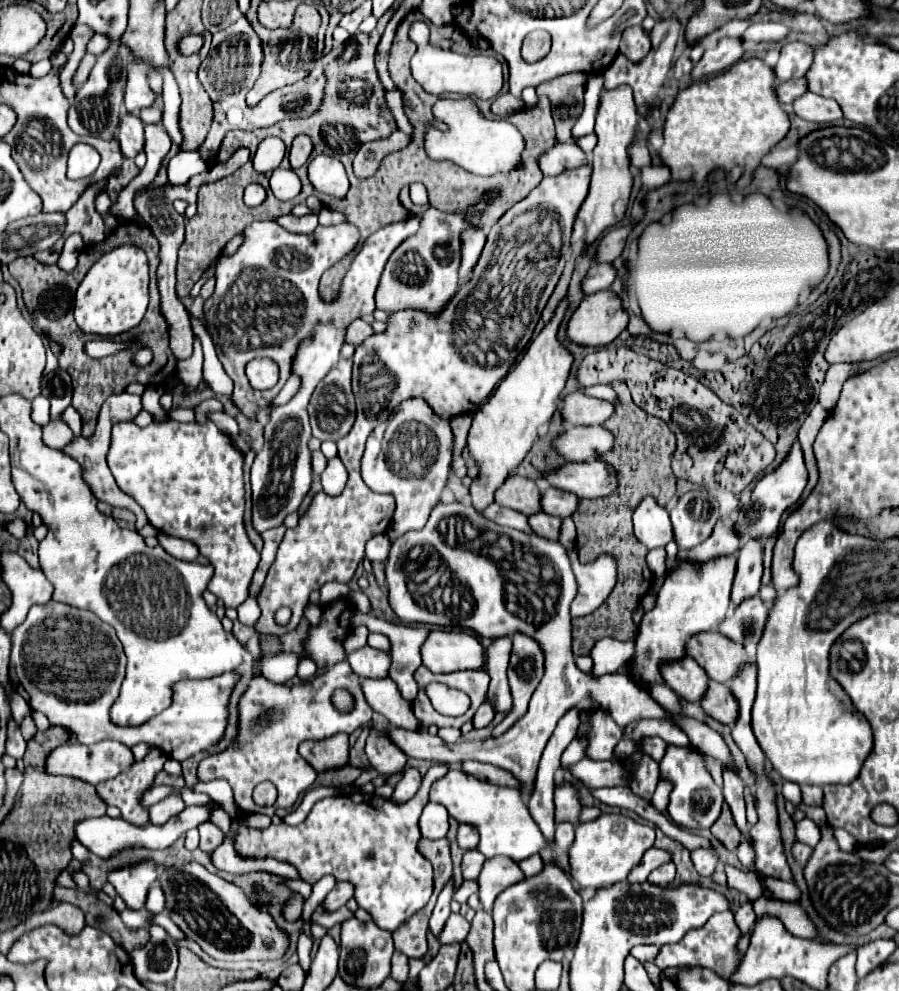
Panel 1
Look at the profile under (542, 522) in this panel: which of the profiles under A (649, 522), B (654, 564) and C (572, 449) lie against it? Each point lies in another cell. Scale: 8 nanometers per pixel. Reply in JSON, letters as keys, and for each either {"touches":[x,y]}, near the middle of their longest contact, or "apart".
{"A":"apart","B":"apart","C":"apart"}

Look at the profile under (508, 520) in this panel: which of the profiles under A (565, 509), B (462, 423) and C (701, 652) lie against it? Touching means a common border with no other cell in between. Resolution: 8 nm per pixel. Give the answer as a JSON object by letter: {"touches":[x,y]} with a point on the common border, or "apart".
{"A":"apart","B":"apart","C":"apart"}

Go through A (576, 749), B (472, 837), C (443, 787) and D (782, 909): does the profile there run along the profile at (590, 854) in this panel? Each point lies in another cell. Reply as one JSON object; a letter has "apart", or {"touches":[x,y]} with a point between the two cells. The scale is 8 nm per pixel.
{"A":"apart","B":"apart","C":{"touches":[573,840]},"D":"apart"}

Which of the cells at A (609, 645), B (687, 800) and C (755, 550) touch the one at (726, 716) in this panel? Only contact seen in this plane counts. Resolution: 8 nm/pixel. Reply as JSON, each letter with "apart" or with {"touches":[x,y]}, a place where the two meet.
{"A":"apart","B":"apart","C":"apart"}

